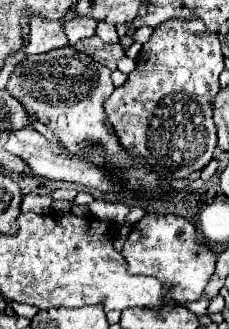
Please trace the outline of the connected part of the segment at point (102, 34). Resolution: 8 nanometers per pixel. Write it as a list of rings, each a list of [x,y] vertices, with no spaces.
[[[98,23],[98,29],[96,29],[96,35],[104,41],[104,43],[110,43],[110,45],[114,45],[114,43],[118,43],[118,33],[116,33],[116,27],[114,25],[110,25],[110,23]]]

